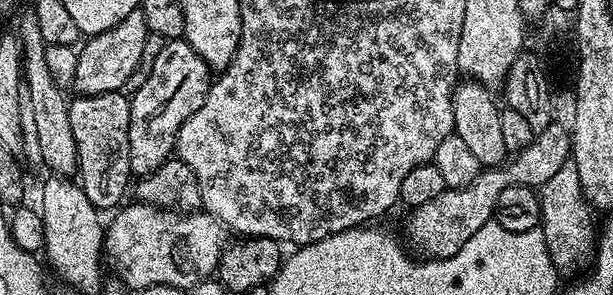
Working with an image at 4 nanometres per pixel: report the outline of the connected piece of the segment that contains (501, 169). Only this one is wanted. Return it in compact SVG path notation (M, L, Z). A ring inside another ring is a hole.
M553 120L543 132L533 137L531 144L525 150L519 151L511 160L505 161L504 165L481 169L479 176L470 184L459 188L445 188L442 196L430 200L430 204L422 204L421 206L415 207L409 213L412 215L408 218L407 245L413 251L421 250L424 253L421 255L425 259L449 258L450 256L454 256L460 251L462 244L466 244L466 240L470 240L470 236L474 236L474 232L478 232L478 228L482 228L487 222L493 221L492 213L498 204L498 196L506 188L510 188L511 186L539 188L542 184L546 184L546 180L550 180L550 176L554 176L554 172L558 172L558 168L562 168L562 164L569 162L571 152L572 135L569 127L567 125L559 126L559 121Z

